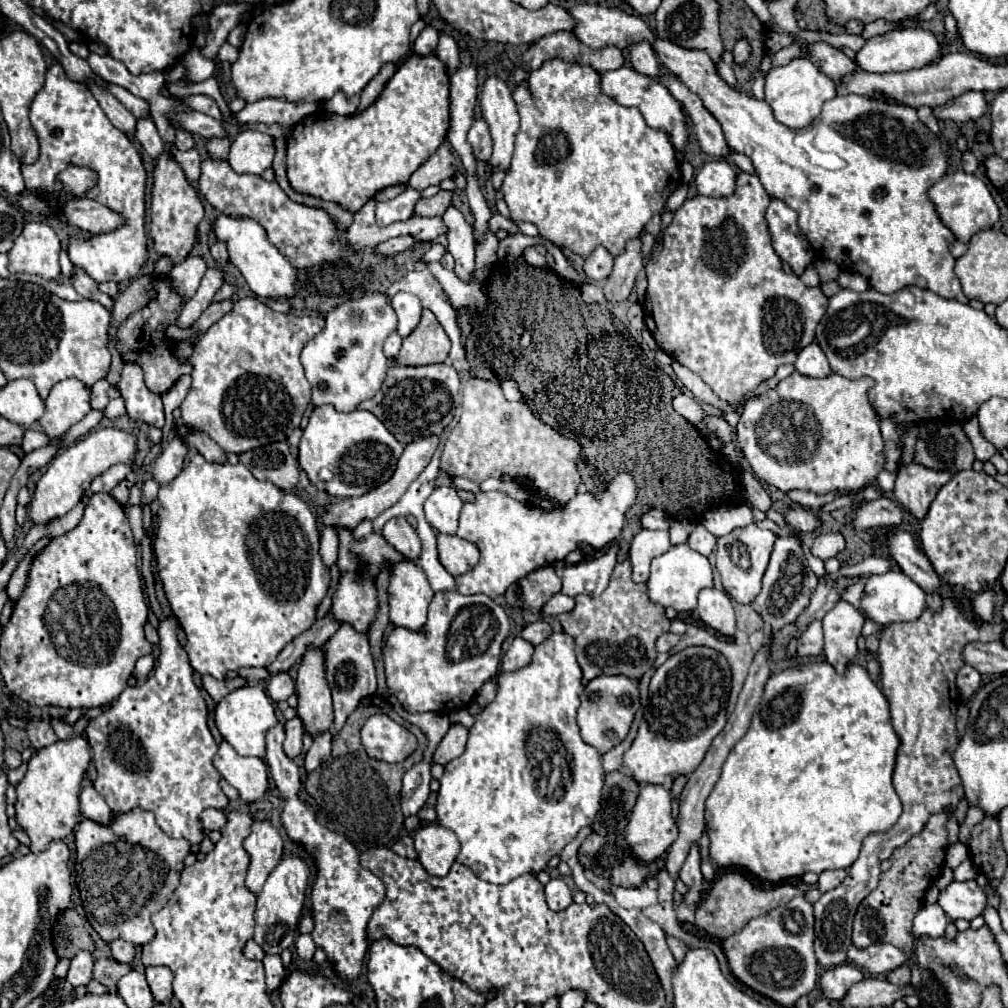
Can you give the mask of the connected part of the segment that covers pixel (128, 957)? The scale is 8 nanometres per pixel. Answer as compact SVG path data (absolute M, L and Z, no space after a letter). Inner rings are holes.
M114 940L112 944L110 944L110 948L112 948L112 956L118 960L118 962L126 962L126 964L130 964L132 960L134 960L134 956L136 956L136 946L134 944L130 944L130 942L126 942L126 940Z

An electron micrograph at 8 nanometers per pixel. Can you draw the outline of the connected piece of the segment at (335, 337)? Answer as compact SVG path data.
M364 292L356 300L346 300L326 314L326 326L302 350L306 378L312 384L312 408L332 404L338 412L356 410L360 402L372 398L388 370L382 352L384 340L396 332L398 318L384 292Z

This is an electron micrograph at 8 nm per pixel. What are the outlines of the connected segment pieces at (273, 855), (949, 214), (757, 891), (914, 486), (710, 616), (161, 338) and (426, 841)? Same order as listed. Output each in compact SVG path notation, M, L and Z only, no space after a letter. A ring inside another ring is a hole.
M254 820L252 830L244 840L244 848L250 854L246 886L258 894L258 890L262 890L262 882L266 882L266 874L270 874L278 864L278 858L282 858L282 838L272 822Z
M948 172L940 182L936 182L928 190L928 198L934 204L944 226L960 242L968 242L980 228L992 228L1000 218L1000 212L996 212L996 202L986 184L966 172Z
M728 872L712 884L706 900L698 906L696 926L700 926L700 928L708 930L708 934L724 940L730 934L742 930L742 926L746 926L752 918L788 904L798 894L804 894L804 890L800 890L798 886L792 886L792 884L776 884L776 886L762 888L762 886L754 886L748 878L744 878L738 872Z
M920 464L900 468L896 476L896 500L918 520L922 520L938 494L938 490L952 478L948 470L930 470Z
M704 588L698 594L698 606L696 612L700 618L712 626L716 632L724 636L732 636L736 632L736 616L730 602L730 596L724 590L716 588Z
M166 278L156 282L156 298L140 312L132 314L128 320L122 322L122 326L118 328L118 350L122 354L124 360L128 362L138 362L144 370L144 380L150 392L162 396L164 392L168 392L172 388L172 384L178 380L178 376L182 374L190 374L192 366L186 362L178 362L166 342L164 330L168 324L174 324L176 316L182 310L182 298L170 288L170 282Z
M424 824L414 834L420 864L430 876L446 876L460 852L460 842L452 830L440 824Z

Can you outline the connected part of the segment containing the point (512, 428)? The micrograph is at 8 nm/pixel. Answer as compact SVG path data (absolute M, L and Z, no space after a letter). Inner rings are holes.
M470 378L464 382L462 416L444 442L440 470L452 476L464 476L476 484L488 478L510 476L566 504L576 496L576 488L582 484L578 472L580 456L582 446L574 442L574 438L544 424L532 414L528 404L508 402L502 394L500 380Z

